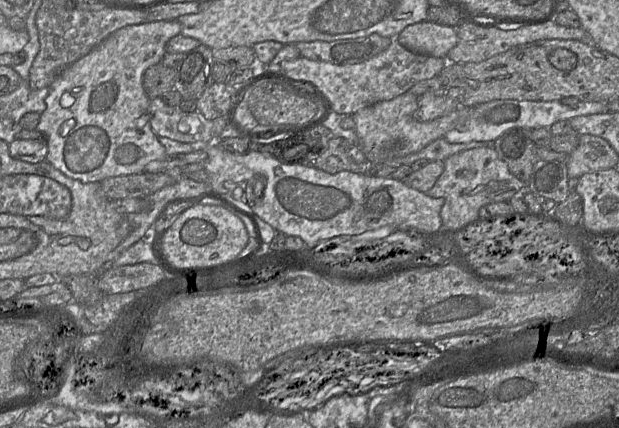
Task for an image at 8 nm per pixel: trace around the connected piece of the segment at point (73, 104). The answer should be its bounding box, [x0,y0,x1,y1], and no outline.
[36,20,180,183]

